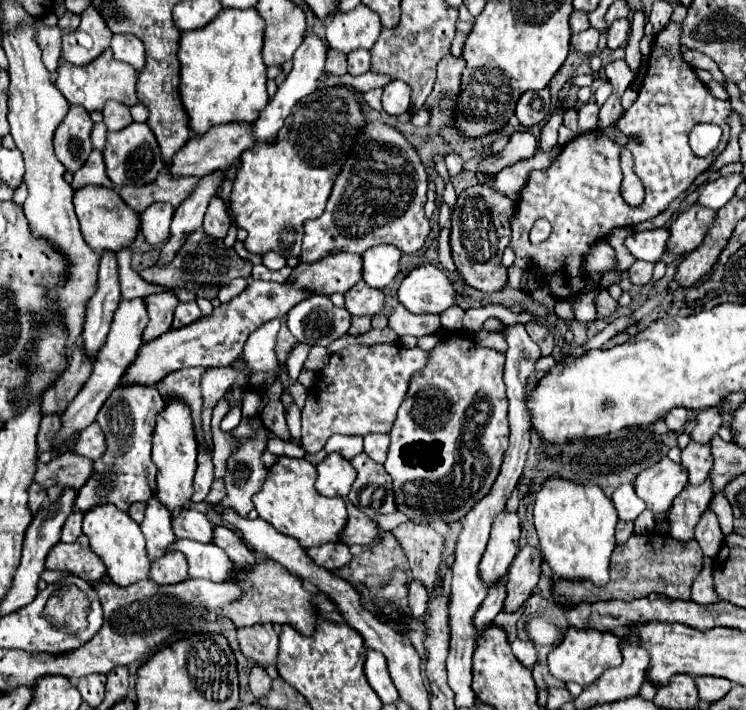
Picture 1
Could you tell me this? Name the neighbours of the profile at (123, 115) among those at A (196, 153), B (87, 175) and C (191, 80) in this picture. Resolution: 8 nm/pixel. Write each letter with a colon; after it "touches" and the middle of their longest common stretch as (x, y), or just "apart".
A: apart
B: apart
C: apart

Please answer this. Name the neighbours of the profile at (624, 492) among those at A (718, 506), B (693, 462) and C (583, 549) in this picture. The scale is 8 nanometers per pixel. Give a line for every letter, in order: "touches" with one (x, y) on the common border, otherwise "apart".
A: apart
B: apart
C: touches (615, 508)

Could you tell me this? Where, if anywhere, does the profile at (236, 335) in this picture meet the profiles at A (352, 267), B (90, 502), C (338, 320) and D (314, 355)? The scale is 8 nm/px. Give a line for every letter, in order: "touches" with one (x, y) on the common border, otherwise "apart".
A: touches (297, 287)
B: touches (138, 384)
C: touches (295, 304)
D: apart

